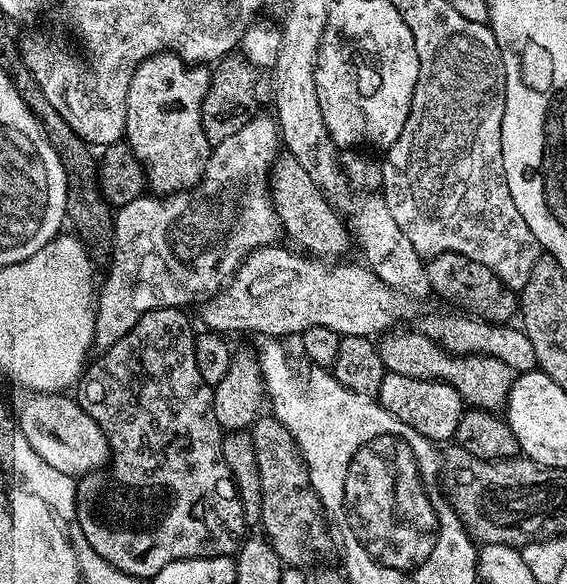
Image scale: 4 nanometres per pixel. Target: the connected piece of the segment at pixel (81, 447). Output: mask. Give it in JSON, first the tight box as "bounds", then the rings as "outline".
{"bounds":[18,393,110,477],"outline":[[[36,393],[31,396],[28,407],[18,411],[20,432],[30,441],[30,447],[50,469],[73,477],[83,477],[107,468],[110,463],[108,438],[104,429],[80,408],[75,398],[64,393]]]}

